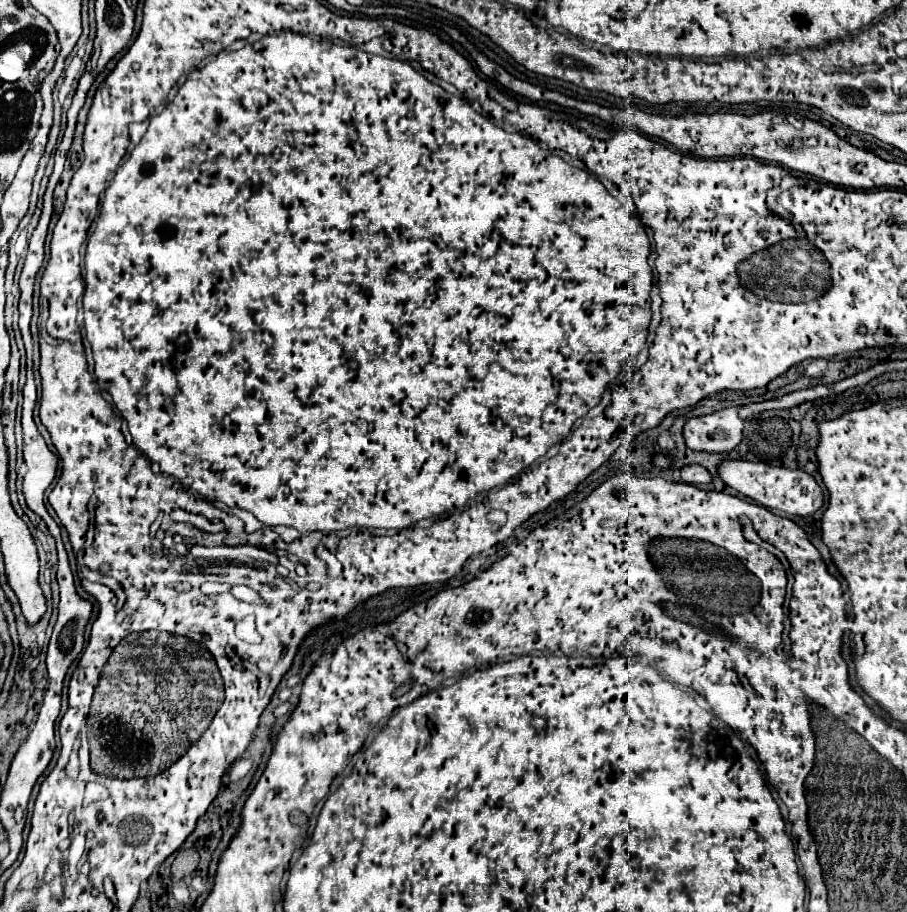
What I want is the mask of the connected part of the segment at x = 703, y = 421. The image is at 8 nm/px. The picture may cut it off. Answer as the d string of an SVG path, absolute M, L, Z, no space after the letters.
M737 407L693 417L685 423L683 437L687 447L693 451L729 453L743 439L743 419L739 417Z

